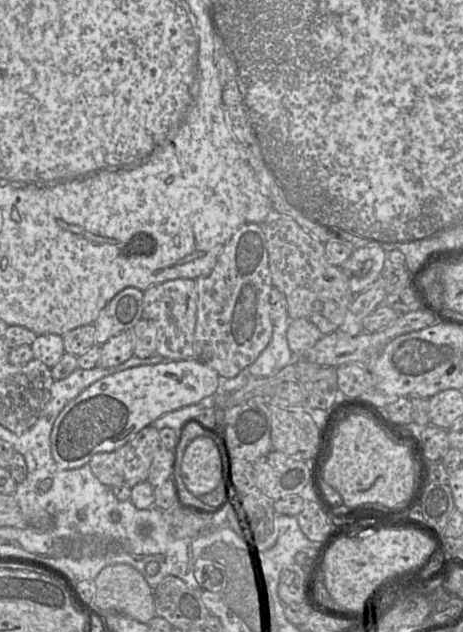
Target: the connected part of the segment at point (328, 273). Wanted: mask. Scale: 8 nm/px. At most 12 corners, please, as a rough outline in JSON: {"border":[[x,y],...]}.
{"border":[[294,220],[261,225],[289,320],[339,331],[355,296]]}

